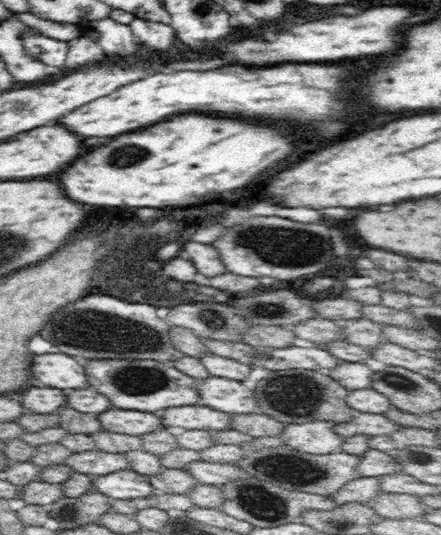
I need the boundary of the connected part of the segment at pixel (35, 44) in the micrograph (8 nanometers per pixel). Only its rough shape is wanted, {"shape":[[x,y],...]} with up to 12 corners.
{"shape":[[34,30],[22,37],[28,54],[48,66],[64,66],[68,42]]}

